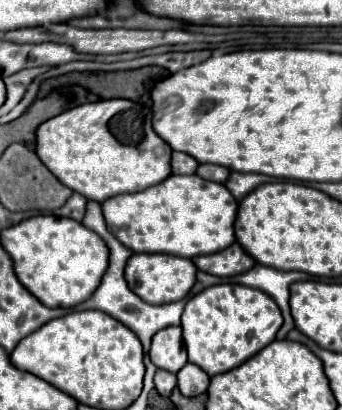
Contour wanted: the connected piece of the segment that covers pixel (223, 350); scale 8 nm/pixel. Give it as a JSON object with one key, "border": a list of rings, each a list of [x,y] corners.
{"border":[[[231,283],[207,287],[199,295],[191,297],[181,317],[189,361],[199,365],[205,373],[209,373],[209,377],[225,373],[259,353],[275,339],[281,325],[283,317],[279,307],[271,297],[267,297],[267,293]]]}

